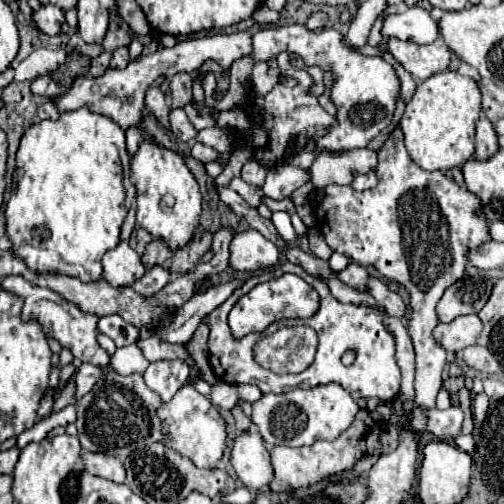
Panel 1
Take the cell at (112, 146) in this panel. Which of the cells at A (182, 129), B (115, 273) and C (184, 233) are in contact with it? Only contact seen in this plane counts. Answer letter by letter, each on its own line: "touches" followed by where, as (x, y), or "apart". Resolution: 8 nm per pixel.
A: apart
B: touches (105, 254)
C: touches (131, 181)

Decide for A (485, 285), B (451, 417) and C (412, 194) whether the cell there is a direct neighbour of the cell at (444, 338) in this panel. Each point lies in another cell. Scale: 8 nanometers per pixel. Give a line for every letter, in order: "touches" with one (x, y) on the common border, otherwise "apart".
A: touches (457, 317)
B: apart
C: touches (438, 341)

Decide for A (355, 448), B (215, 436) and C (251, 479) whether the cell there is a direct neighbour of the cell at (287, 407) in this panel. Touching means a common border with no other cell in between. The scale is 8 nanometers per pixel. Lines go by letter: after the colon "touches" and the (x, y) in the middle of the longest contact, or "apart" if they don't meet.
A: touches (318, 439)
B: apart
C: touches (262, 438)

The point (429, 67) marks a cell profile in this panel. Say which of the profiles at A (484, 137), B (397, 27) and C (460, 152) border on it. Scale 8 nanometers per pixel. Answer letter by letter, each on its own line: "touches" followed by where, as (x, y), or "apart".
A: apart
B: touches (413, 41)
C: touches (433, 74)

